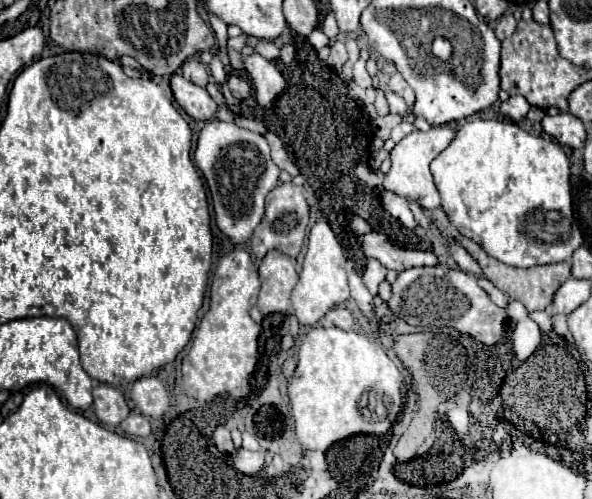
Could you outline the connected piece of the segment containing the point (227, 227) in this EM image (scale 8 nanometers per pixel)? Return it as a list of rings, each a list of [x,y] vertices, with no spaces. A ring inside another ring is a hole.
[[[210,121],[200,131],[194,163],[206,177],[212,193],[216,225],[236,245],[244,243],[264,215],[264,199],[278,185],[280,169],[270,157],[270,145],[264,135],[238,127],[236,123]]]

